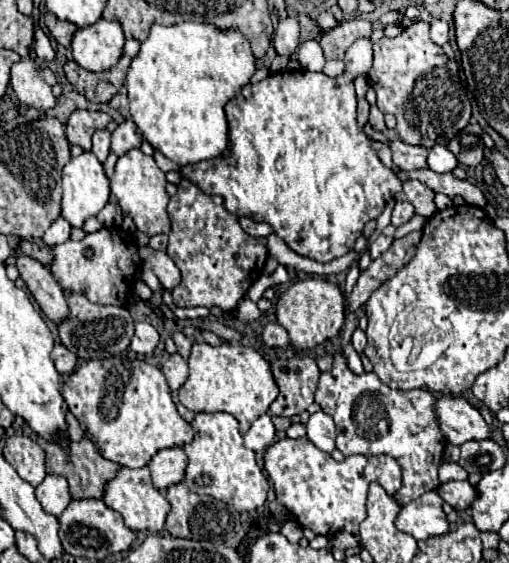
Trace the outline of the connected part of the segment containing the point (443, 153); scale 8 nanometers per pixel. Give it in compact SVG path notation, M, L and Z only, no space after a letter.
M434 145L430 149L428 155L428 167L436 173L448 173L458 165L456 155L452 155L452 151L448 151L446 145Z

